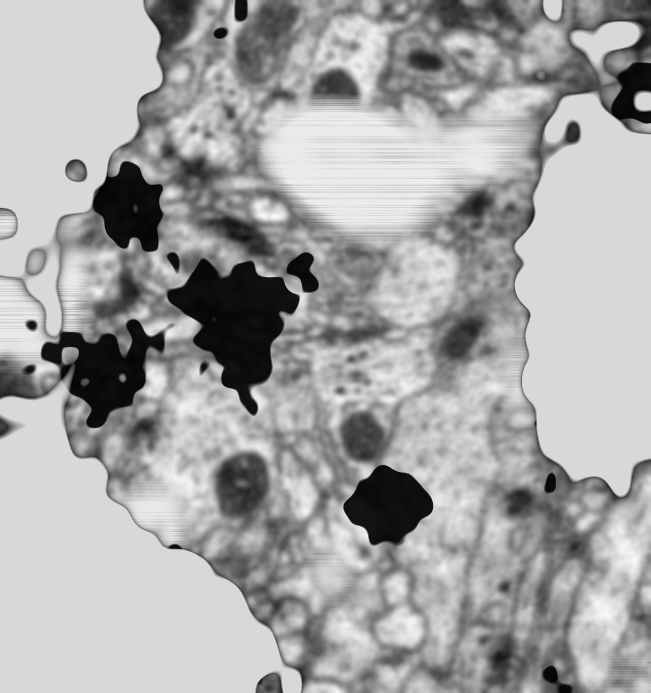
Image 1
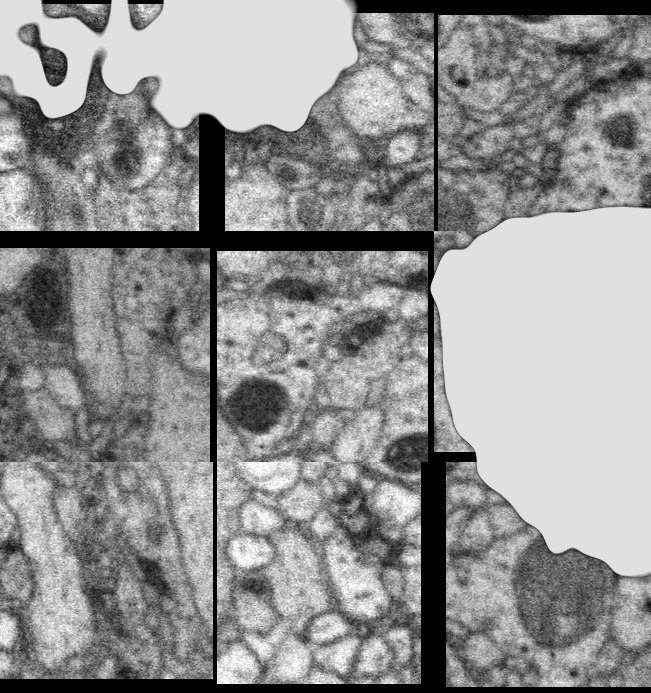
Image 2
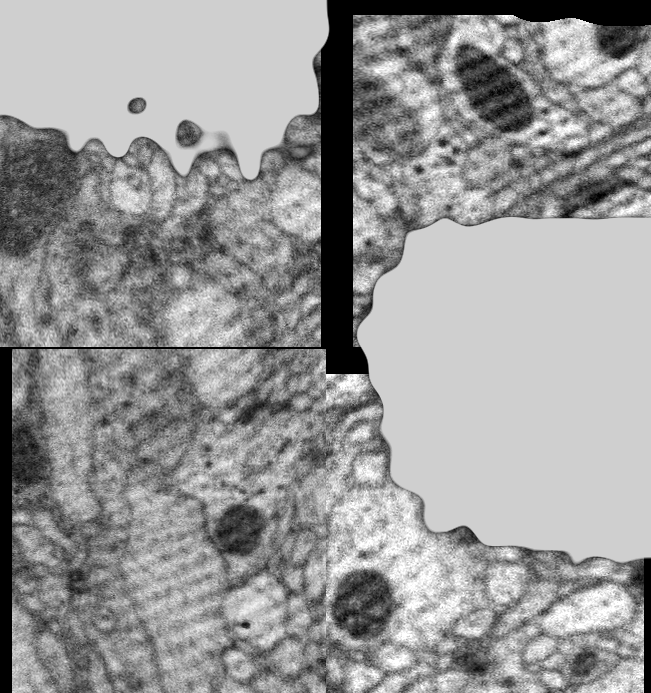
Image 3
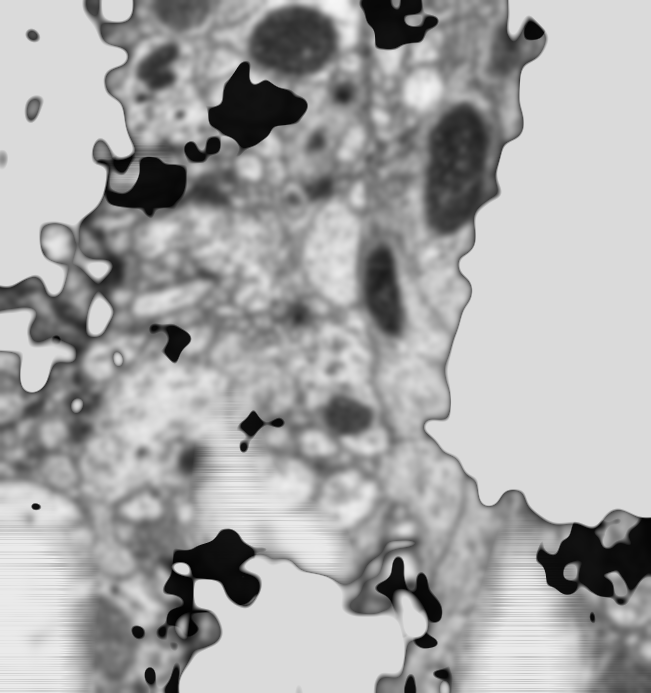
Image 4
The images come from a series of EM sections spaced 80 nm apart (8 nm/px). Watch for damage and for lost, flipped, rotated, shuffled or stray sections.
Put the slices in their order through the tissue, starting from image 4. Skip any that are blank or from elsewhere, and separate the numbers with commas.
4, 1, 3, 2

